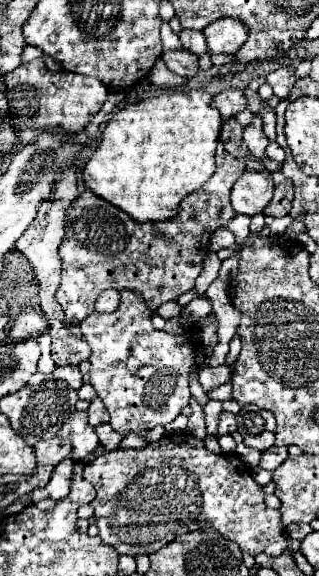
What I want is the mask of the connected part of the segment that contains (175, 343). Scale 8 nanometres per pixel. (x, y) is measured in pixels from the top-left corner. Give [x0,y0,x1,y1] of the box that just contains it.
[80,291,200,437]

